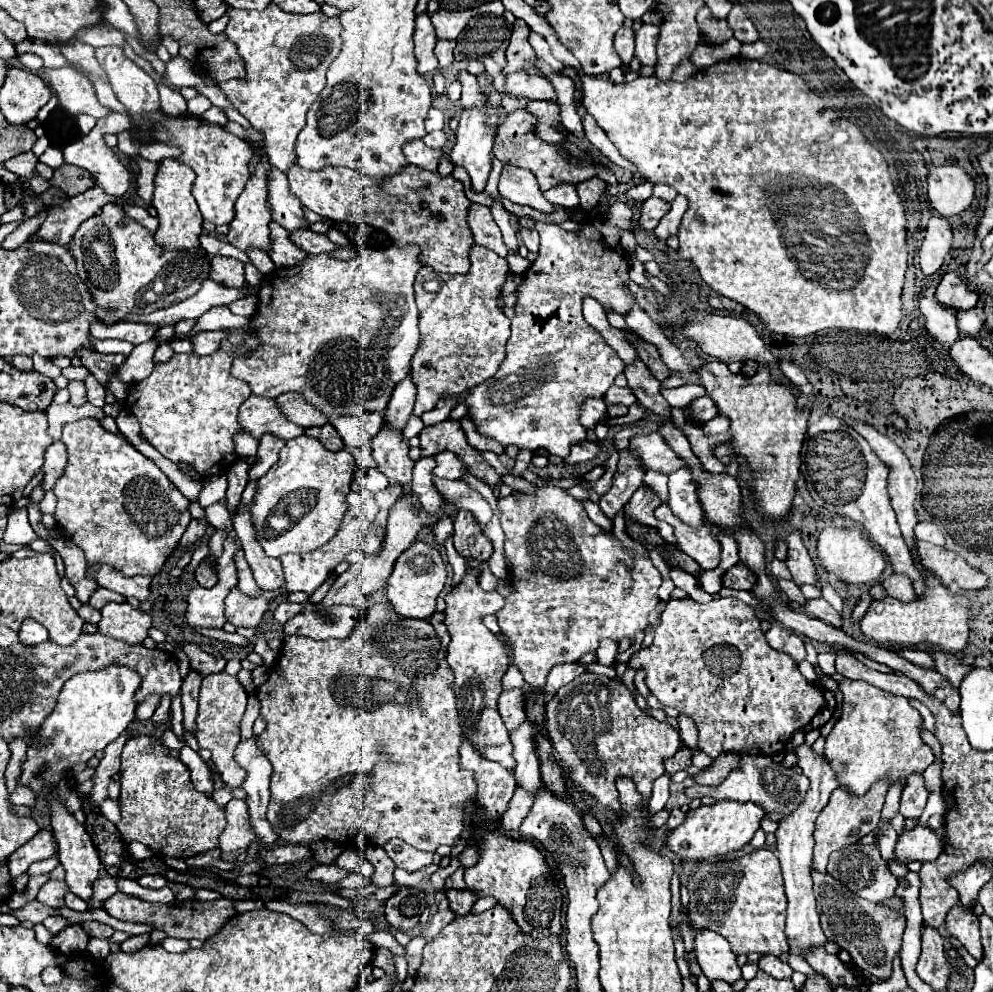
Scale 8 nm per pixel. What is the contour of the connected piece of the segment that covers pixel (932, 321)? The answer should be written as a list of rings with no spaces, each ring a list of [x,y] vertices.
[[[920,297],[920,311],[926,317],[926,329],[934,335],[935,342],[949,348],[958,340],[956,313],[952,309],[944,307],[936,299]]]

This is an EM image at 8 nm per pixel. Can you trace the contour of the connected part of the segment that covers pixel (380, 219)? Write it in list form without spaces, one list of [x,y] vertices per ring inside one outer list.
[[[296,163],[288,169],[288,183],[294,195],[300,199],[304,207],[310,211],[340,223],[370,223],[390,235],[396,247],[404,247],[408,243],[416,243],[422,249],[422,263],[434,267],[438,273],[450,273],[450,275],[462,275],[470,269],[470,247],[474,245],[472,231],[466,225],[466,215],[470,209],[470,199],[464,195],[464,187],[454,177],[440,177],[440,173],[424,171],[420,167],[408,165],[402,173],[392,175],[386,179],[384,187],[378,187],[372,179],[366,175],[348,169],[348,167],[324,167],[322,171],[304,171]]]

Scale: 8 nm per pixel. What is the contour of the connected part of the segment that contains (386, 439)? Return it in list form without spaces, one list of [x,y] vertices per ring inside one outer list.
[[[382,427],[372,439],[372,453],[378,463],[378,469],[388,477],[400,481],[404,487],[412,483],[414,461],[408,457],[408,443],[402,437],[402,431],[386,431]]]

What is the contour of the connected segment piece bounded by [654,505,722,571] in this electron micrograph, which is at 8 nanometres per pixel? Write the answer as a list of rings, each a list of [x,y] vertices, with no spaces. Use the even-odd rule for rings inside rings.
[[[660,505],[654,513],[656,519],[666,521],[674,527],[674,533],[678,537],[678,549],[684,551],[686,555],[690,555],[702,569],[710,571],[716,569],[722,557],[722,547],[718,543],[718,539],[712,535],[712,525],[704,519],[700,529],[694,527],[686,527],[686,523],[682,523],[668,505]]]

